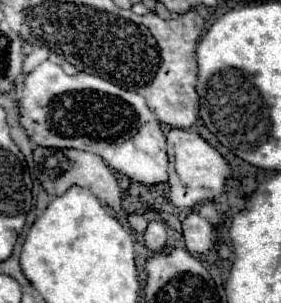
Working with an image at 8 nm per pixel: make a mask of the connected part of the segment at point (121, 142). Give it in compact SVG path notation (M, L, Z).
M43 62L37 68L33 68L21 88L21 98L17 100L19 108L19 124L25 130L25 134L43 148L75 148L85 150L101 156L113 170L129 176L131 180L143 182L143 184L157 184L167 182L167 154L165 154L165 134L161 130L161 124L151 114L151 110L145 104L145 98L137 92L119 88L99 76L91 74L75 74L67 76L57 64Z

